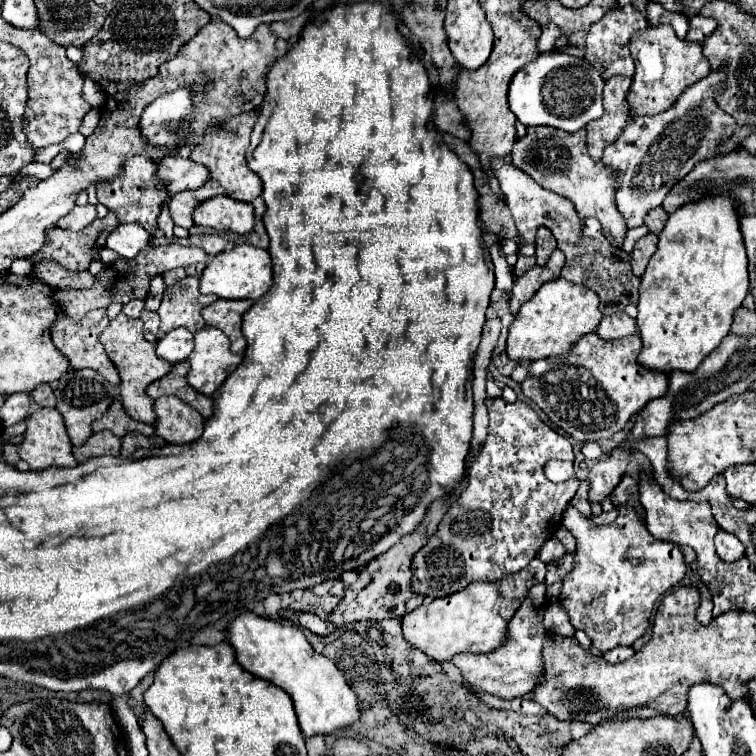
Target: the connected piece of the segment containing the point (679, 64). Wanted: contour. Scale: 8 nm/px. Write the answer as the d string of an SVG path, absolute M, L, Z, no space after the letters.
M648 26L636 32L630 40L630 52L636 64L632 86L626 96L630 116L654 116L668 110L688 84L694 84L710 72L710 62L702 54L702 44L676 38L674 30L668 26Z

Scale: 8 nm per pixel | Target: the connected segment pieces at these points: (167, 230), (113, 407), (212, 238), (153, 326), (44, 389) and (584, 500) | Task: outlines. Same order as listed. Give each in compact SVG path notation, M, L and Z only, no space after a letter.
M162 208L160 216L158 216L158 228L164 232L164 236L166 236L166 238L172 238L172 236L174 236L174 234L172 234L174 224L172 224L172 218L170 218L168 208Z
M114 398L112 404L108 406L106 414L92 424L92 432L102 432L102 430L110 430L110 432L114 432L118 438L122 438L122 436L128 434L128 432L140 432L140 434L144 434L144 436L152 436L152 434L154 434L154 428L152 428L150 424L132 420L132 418L124 412L122 402L120 402L118 398Z
M202 234L200 236L200 246L210 254L210 256L216 256L220 254L224 248L226 248L226 240L218 234Z
M142 310L142 316L140 320L144 322L144 338L148 342L156 342L158 338L158 326L160 326L160 320L158 320L158 314L156 312L148 312L148 310Z
M40 384L36 386L32 392L30 392L32 400L38 404L38 406L56 406L56 398L54 398L54 392L48 384Z
M584 480L584 482L580 482L580 488L578 488L578 492L576 492L576 496L572 498L572 502L570 502L574 508L578 508L584 516L590 516L592 512L590 512L590 502L588 502L588 482Z

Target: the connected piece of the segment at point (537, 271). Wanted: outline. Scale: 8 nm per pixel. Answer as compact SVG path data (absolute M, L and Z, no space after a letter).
M558 248L552 252L550 260L544 266L534 266L532 270L524 272L522 276L518 276L514 280L514 288L512 288L512 298L510 298L510 310L512 314L516 314L520 310L520 304L524 304L526 300L530 300L534 296L534 292L550 280L560 278L560 270L564 266L564 252L560 252Z

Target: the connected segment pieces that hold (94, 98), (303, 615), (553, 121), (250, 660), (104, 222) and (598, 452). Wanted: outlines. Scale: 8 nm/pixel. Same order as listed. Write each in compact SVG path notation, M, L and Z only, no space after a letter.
M88 76L84 78L83 94L92 108L100 109L106 103L106 100L104 100L106 94L102 91L99 84L93 82Z
M282 610L282 616L290 618L292 622L300 624L302 628L308 628L310 632L314 632L318 636L326 636L328 634L326 622L322 618L318 618L316 614L312 614L312 612L290 612L290 610Z
M546 52L512 76L508 104L524 126L552 126L576 132L590 120L602 116L602 86L604 80L600 72L592 68L588 60L560 52Z
M252 612L234 618L226 628L226 642L234 648L244 670L260 676L290 694L304 736L330 734L358 720L358 698L332 660L314 652L298 626L284 626Z
M108 212L102 220L96 218L96 220L94 220L92 224L88 224L82 232L70 232L70 230L62 230L62 228L58 228L58 226L56 226L56 228L50 228L50 230L46 230L46 242L44 242L44 246L42 246L36 254L28 256L26 260L30 260L32 264L42 262L42 260L54 260L54 262L58 262L60 266L64 266L64 268L68 268L68 270L74 270L74 272L88 270L88 266L90 266L92 260L100 260L100 248L104 246L108 234L110 234L118 224L120 224L120 222L118 222L116 212Z
M593 441L586 442L583 445L581 451L586 459L591 460L599 460L604 455L604 452L602 452L602 449L600 448L599 444Z

